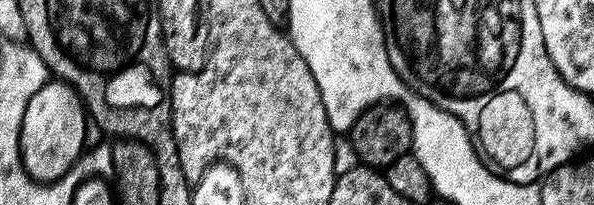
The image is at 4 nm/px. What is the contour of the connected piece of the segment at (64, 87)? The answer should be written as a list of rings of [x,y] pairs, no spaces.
[[[50,79],[27,102],[21,127],[21,161],[32,180],[52,182],[66,176],[73,164],[86,151],[85,120],[87,109],[71,84]]]

